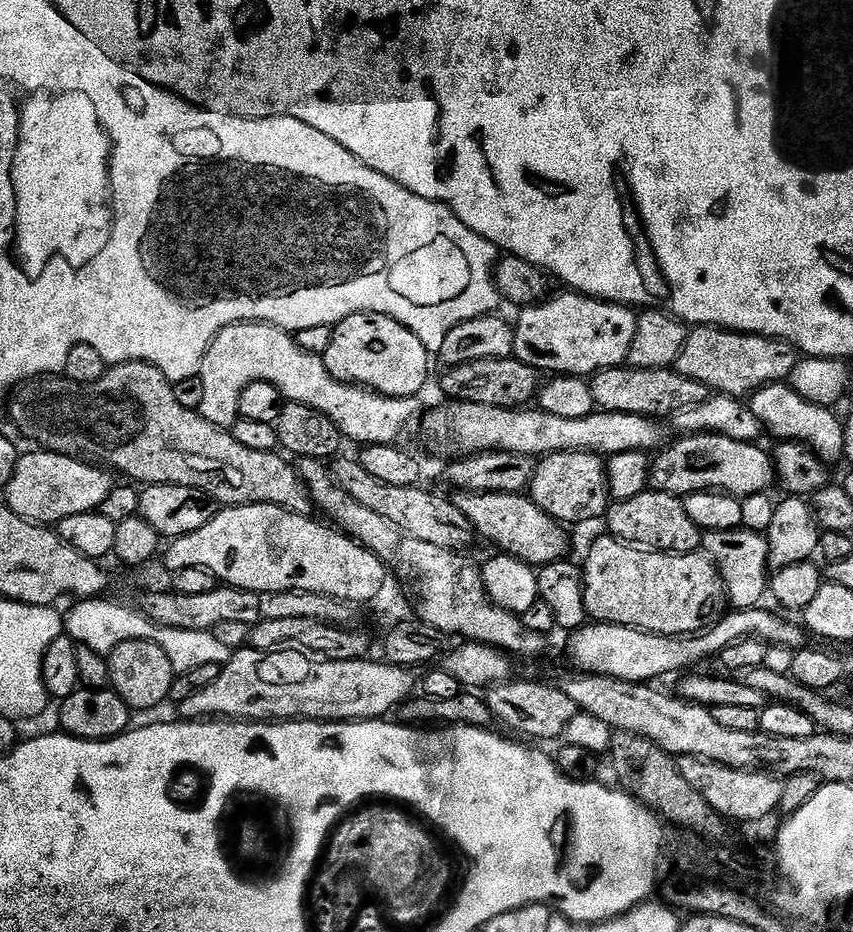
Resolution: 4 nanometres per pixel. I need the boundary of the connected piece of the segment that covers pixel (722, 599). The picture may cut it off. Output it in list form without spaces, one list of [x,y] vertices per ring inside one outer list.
[[[611,534],[603,535],[589,546],[588,557],[582,560],[586,610],[593,621],[685,637],[711,628],[725,615],[728,591],[724,577],[707,555],[641,550]]]

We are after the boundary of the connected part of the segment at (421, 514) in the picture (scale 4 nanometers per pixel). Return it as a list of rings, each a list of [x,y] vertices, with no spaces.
[[[337,459],[330,468],[336,484],[342,486],[342,490],[346,490],[346,494],[350,494],[350,498],[354,498],[362,506],[366,506],[367,509],[377,512],[382,518],[386,518],[386,522],[394,522],[394,526],[398,526],[404,535],[413,536],[422,542],[431,542],[433,546],[442,546],[453,550],[468,550],[464,548],[471,546],[472,539],[477,539],[476,529],[457,510],[451,499],[443,500],[442,497],[427,492],[424,486],[415,488],[386,486],[382,482],[378,482],[378,478],[366,474],[366,470],[360,464],[359,459],[339,460]]]

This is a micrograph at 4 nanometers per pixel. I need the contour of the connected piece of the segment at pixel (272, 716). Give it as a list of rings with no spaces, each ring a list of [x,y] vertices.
[[[245,646],[233,655],[227,665],[221,667],[220,676],[210,686],[206,686],[202,691],[196,691],[185,702],[177,705],[176,712],[186,722],[198,722],[205,718],[219,718],[232,722],[291,722],[294,720],[318,720],[321,722],[359,722],[361,720],[378,720],[387,717],[387,712],[392,712],[401,707],[413,695],[412,687],[417,687],[418,680],[411,676],[409,669],[404,666],[397,666],[387,662],[381,662],[379,659],[361,658],[358,660],[318,660],[313,661],[311,656],[303,656],[301,652],[289,652],[287,650],[277,650],[274,652],[260,652],[258,649]]]

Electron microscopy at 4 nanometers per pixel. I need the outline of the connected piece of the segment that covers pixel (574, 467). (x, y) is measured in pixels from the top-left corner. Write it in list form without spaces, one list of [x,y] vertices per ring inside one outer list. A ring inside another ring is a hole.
[[[553,452],[537,463],[530,485],[530,499],[548,516],[559,520],[561,525],[580,524],[583,520],[596,520],[605,515],[610,507],[608,494],[608,469],[605,461],[595,452]]]

